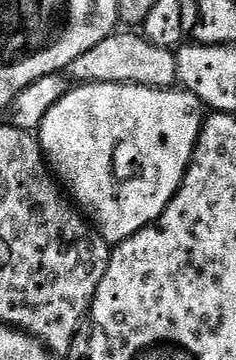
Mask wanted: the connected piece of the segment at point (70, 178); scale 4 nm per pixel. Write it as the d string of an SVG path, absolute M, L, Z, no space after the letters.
M91 82L67 89L48 116L44 116L40 141L51 171L68 191L77 209L103 240L117 244L140 232L140 228L152 224L162 215L164 208L168 208L186 175L203 121L201 100L181 88L154 90L150 86Z

